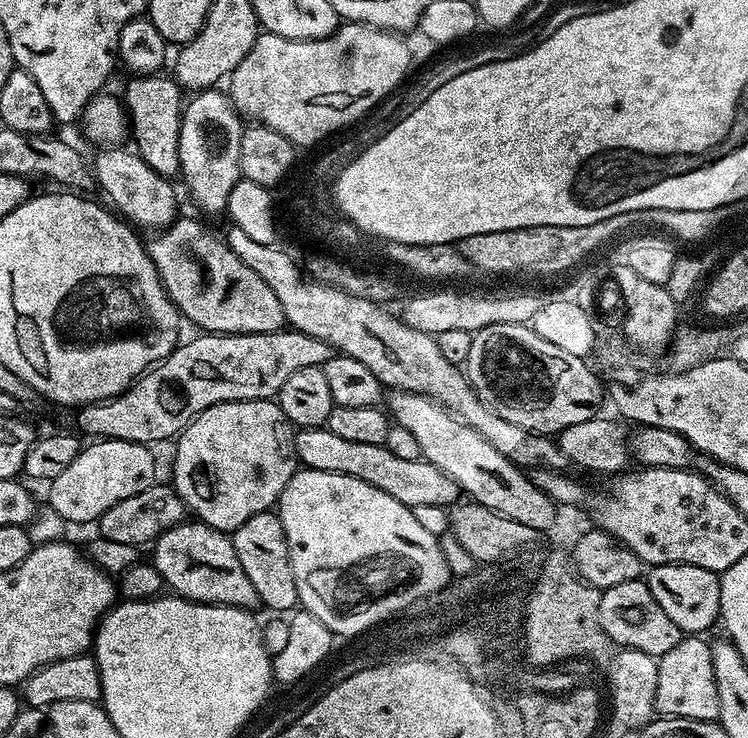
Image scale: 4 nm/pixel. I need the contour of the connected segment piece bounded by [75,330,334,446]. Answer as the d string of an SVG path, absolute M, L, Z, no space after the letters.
M295 330L196 335L200 336L177 343L165 360L149 368L122 394L77 407L79 431L85 437L92 436L88 438L156 446L159 440L171 441L179 436L202 410L215 404L279 397L290 374L321 367L334 355L334 349L326 342Z

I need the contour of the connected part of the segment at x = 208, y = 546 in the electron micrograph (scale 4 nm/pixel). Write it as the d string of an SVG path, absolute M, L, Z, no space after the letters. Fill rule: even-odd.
M192 518L163 532L151 545L150 551L150 563L177 596L195 600L198 604L229 604L249 610L260 604L250 578L246 578L246 570L242 570L242 562L238 562L232 537L227 532L219 532Z

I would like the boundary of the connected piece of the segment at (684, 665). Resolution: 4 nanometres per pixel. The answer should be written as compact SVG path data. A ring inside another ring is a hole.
M688 634L680 639L674 650L659 657L656 711L664 718L719 721L718 682L714 678L714 658L709 641Z

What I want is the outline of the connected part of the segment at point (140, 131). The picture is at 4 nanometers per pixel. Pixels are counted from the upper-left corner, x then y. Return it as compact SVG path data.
M153 74L151 76L136 76L132 78L132 81L128 84L128 89L125 90L124 96L122 95L122 103L128 114L128 123L130 125L130 136L134 143L135 151L157 172L160 176L167 176L169 178L175 177L180 171L180 155L178 154L178 138L180 137L180 117L182 115L182 89L179 84L176 83L175 79L168 74Z

